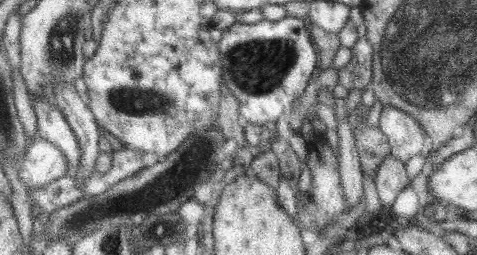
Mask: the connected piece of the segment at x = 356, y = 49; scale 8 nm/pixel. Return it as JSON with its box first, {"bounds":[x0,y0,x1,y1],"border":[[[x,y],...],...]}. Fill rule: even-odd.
{"bounds":[337,37,372,91],"border":[[[356,37],[354,44],[349,48],[350,60],[337,70],[337,84],[351,91],[352,89],[366,88],[372,78],[372,47],[366,37]]]}

